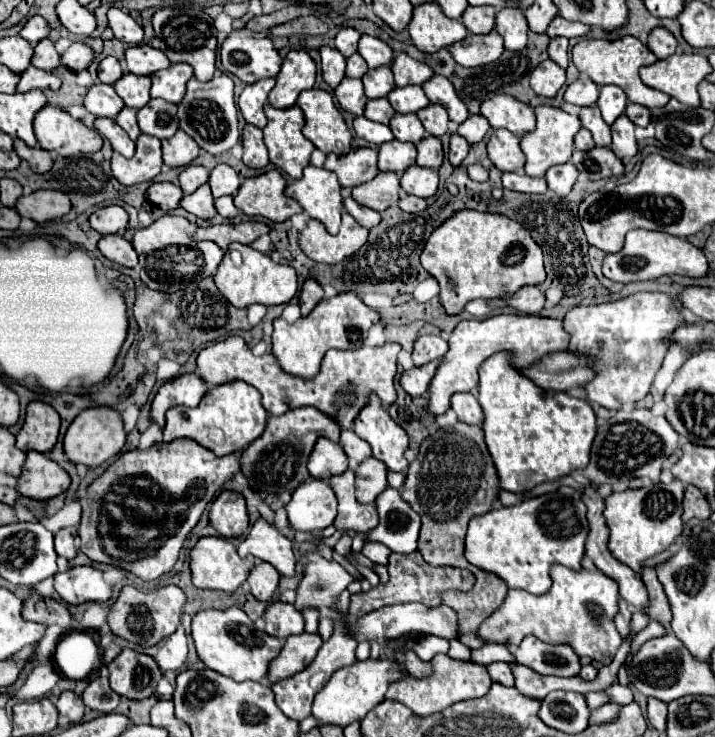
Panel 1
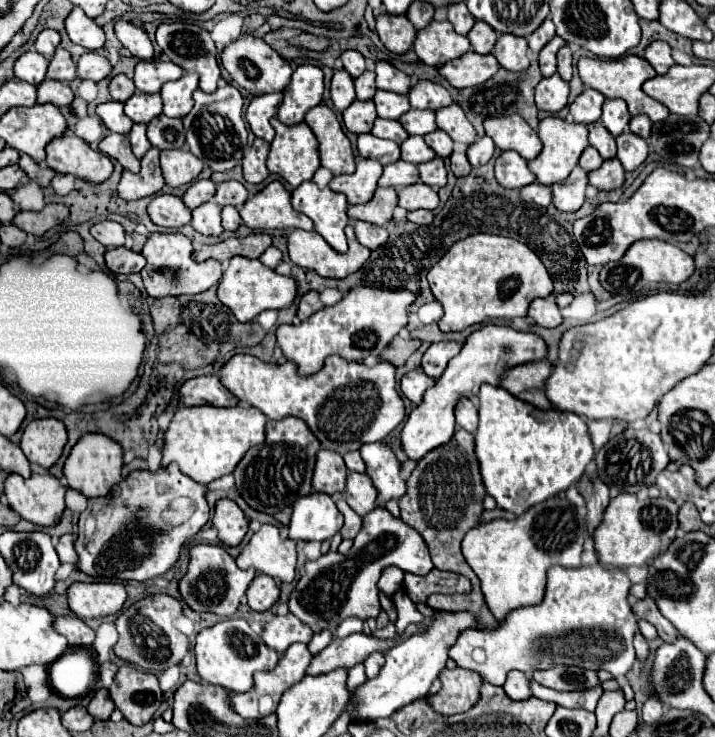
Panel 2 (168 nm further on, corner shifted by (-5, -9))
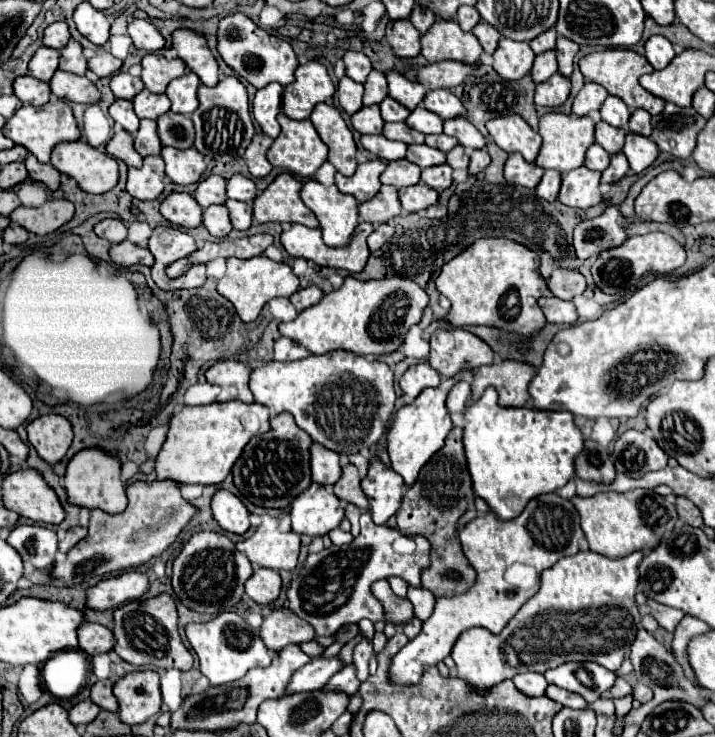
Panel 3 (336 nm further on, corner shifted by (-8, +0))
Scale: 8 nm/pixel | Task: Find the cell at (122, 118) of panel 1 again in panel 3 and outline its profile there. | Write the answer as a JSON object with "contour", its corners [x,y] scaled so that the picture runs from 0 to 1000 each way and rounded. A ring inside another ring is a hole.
{"contour":[[[210,161],[196,164],[196,175],[187,183],[187,199],[199,213],[224,210],[227,194],[224,194],[224,186],[218,178],[218,164],[210,164]]]}

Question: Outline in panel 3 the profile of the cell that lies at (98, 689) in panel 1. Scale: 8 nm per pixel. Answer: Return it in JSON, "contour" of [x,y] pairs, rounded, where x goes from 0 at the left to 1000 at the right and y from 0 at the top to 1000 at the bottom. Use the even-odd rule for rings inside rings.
{"contour":[[[143,921],[143,924],[134,924],[126,935],[126,948],[148,965],[165,965],[165,951],[157,940],[157,929],[159,927],[154,921]]]}

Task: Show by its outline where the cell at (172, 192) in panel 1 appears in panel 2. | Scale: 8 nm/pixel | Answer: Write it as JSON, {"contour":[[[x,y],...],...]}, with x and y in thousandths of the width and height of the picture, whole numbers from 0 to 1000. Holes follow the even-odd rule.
{"contour":[[[222,263],[208,277],[208,293],[220,307],[231,309],[253,309],[267,301],[267,285],[256,277],[250,266]]]}

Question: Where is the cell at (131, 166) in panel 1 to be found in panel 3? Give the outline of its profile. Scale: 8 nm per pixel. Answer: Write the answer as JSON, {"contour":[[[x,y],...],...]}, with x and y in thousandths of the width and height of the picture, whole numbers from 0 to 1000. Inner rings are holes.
{"contour":[[[204,213],[196,229],[179,232],[176,256],[185,267],[213,273],[229,259],[229,218],[227,213]]]}

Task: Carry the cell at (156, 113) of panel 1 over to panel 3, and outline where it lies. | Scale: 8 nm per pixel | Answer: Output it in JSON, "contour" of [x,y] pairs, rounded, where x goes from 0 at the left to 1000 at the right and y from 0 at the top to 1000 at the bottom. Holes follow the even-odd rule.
{"contour":[[[229,153],[221,159],[221,183],[229,199],[266,202],[271,199],[271,170],[263,156]]]}

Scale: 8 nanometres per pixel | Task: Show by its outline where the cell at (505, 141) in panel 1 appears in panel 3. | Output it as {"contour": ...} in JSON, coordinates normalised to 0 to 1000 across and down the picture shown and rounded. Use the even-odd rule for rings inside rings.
{"contour":[[[727,208],[713,210],[708,218],[708,227],[705,227],[708,246],[738,254],[738,256],[750,256],[752,246],[758,243],[758,235],[761,235],[758,227],[733,218],[733,213]]]}

